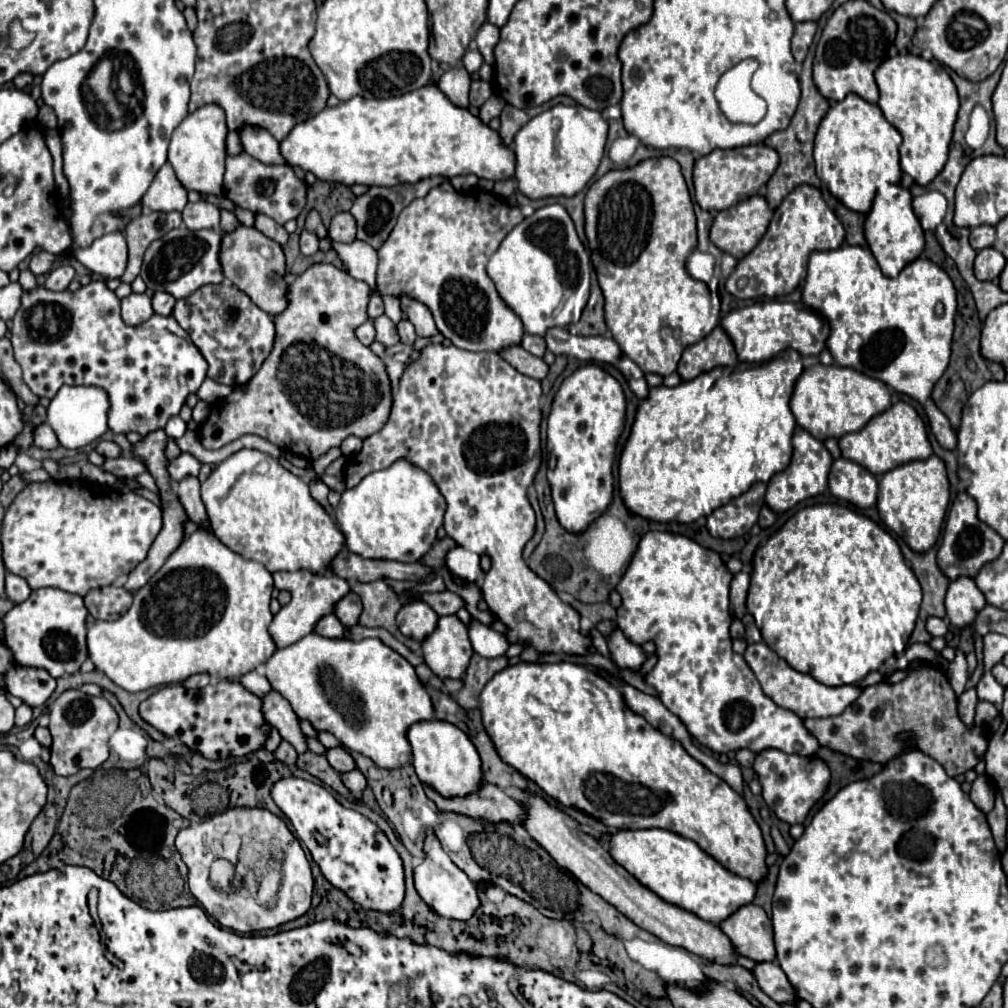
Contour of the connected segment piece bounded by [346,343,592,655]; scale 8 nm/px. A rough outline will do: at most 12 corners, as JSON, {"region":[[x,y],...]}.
{"region":[[440,343],[404,371],[346,487],[398,459],[490,555],[508,643],[588,655],[530,571],[540,381]]}

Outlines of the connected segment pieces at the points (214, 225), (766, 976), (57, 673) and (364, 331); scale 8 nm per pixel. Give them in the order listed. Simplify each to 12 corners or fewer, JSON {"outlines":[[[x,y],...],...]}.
{"outlines":[[[188,203],[182,219],[190,231],[218,229],[220,209]],[[756,963],[752,975],[776,1003],[794,1003],[794,987],[778,963]],[[36,589],[4,617],[20,667],[74,675],[88,659],[84,599]],[[372,321],[356,329],[360,343],[370,345],[374,341]]]}

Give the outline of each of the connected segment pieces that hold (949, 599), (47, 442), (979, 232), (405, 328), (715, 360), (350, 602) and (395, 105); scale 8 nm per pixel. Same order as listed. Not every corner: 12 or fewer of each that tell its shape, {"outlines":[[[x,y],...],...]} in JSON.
{"outlines":[[[974,579],[948,585],[946,617],[958,627],[972,627],[986,605]],[[42,423],[34,429],[34,445],[56,449],[60,443],[52,427]],[[990,225],[970,229],[976,251],[992,247],[996,231]],[[410,321],[398,323],[398,335],[406,347],[416,341]],[[718,325],[680,359],[684,381],[714,367],[734,367],[738,355]],[[348,593],[336,603],[334,615],[344,627],[358,625],[362,601]],[[436,83],[298,123],[288,165],[344,185],[514,177]]]}

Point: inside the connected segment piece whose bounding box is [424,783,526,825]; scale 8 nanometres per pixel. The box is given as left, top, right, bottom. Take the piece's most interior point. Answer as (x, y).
(493, 805)

